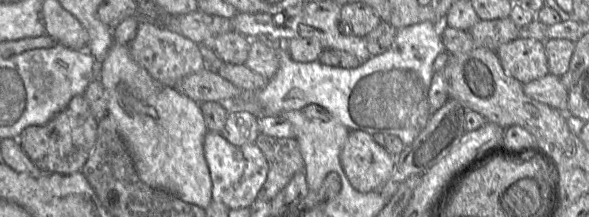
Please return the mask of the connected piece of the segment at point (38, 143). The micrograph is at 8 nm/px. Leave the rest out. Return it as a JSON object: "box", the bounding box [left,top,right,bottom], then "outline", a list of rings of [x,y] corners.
{"box":[18,94,98,174],"outline":[[[83,94],[74,96],[67,107],[45,125],[26,127],[18,141],[25,154],[43,173],[71,174],[80,171],[91,154],[98,121]]]}

